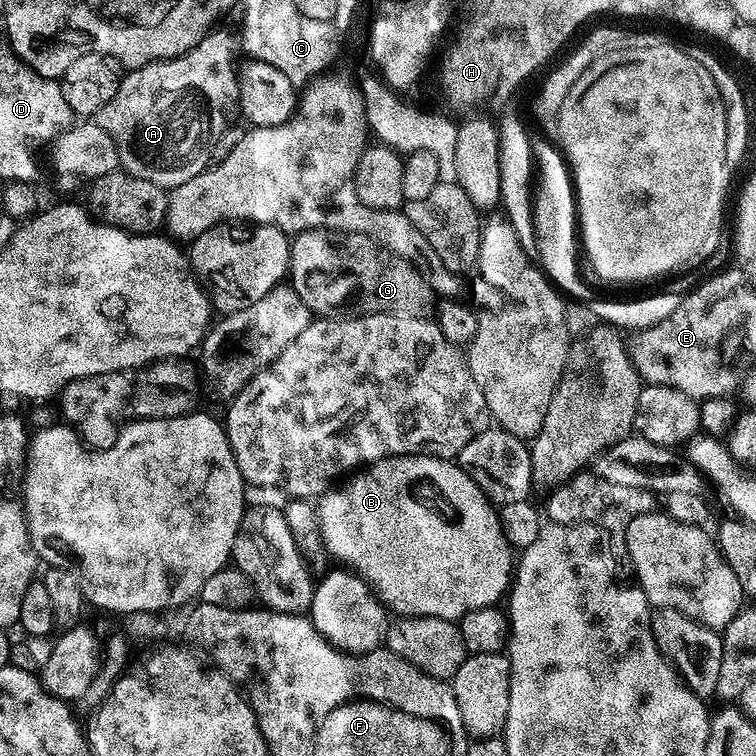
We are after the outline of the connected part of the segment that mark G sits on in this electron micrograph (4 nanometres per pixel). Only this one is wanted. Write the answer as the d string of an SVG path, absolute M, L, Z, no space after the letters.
M308 229L291 237L287 279L298 298L302 298L310 311L320 318L343 318L349 314L394 314L428 318L433 315L438 304L436 293L426 282L426 278L422 278L422 274L418 274L418 270L410 266L410 262L386 251L381 244L376 244L364 234L336 232L334 229Z

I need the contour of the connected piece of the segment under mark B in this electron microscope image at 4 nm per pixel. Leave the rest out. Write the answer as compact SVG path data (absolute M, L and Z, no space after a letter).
M389 456L386 460L369 463L363 470L349 475L344 482L345 484L341 488L329 487L328 491L319 497L316 504L316 518L320 523L324 551L333 561L337 560L340 563L337 565L351 570L361 580L364 580L389 613L395 614L397 617L429 616L430 618L459 622L470 610L490 608L499 605L505 599L514 575L514 550L508 545L502 534L499 511L488 499L488 495L462 471L459 463L442 460L439 456Z

